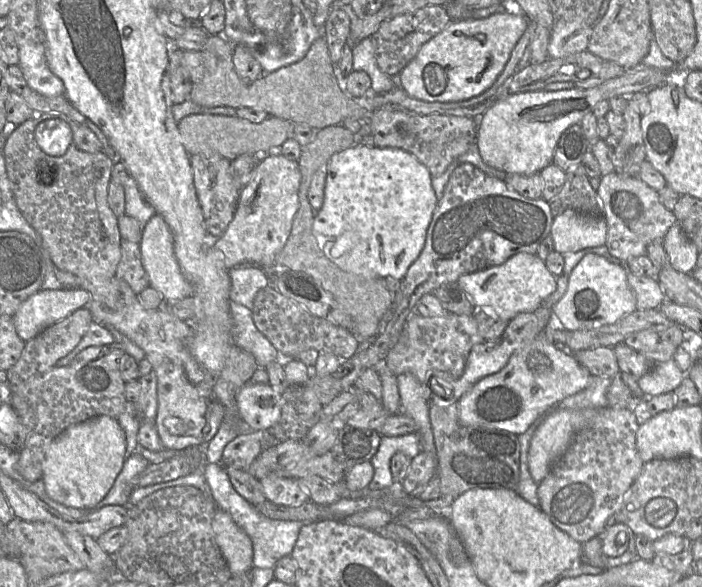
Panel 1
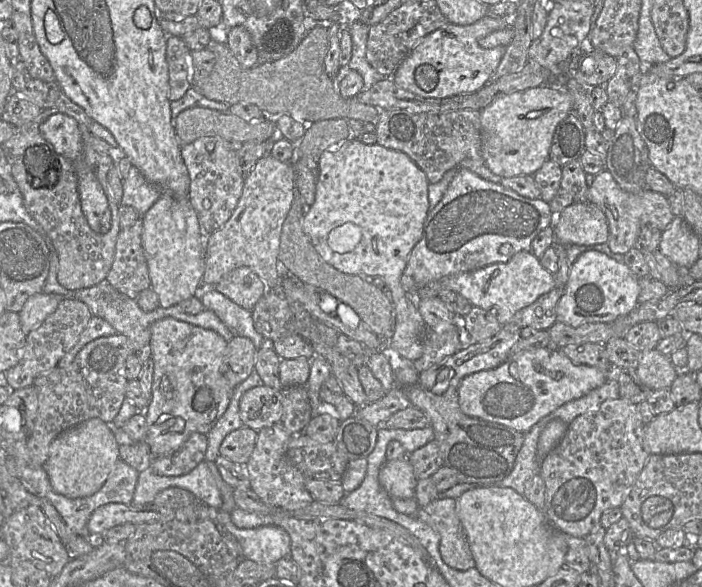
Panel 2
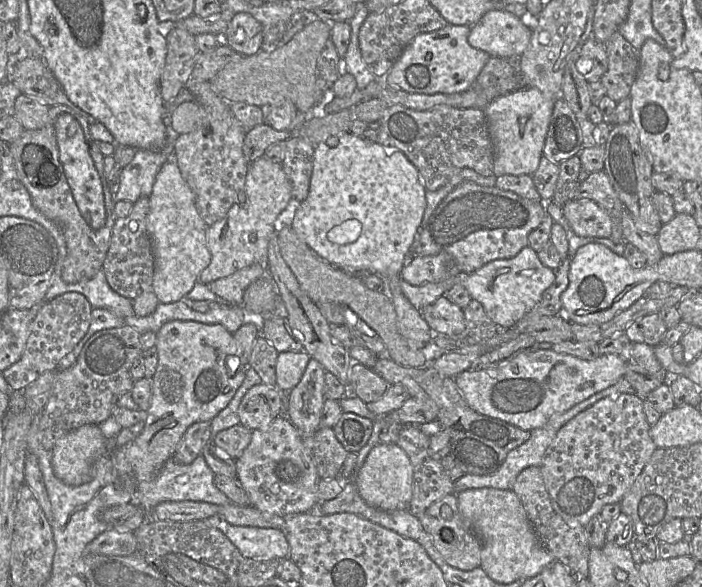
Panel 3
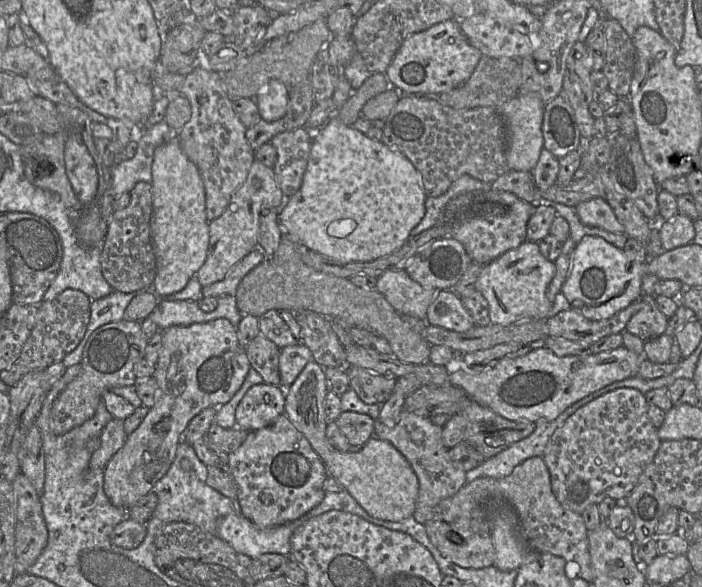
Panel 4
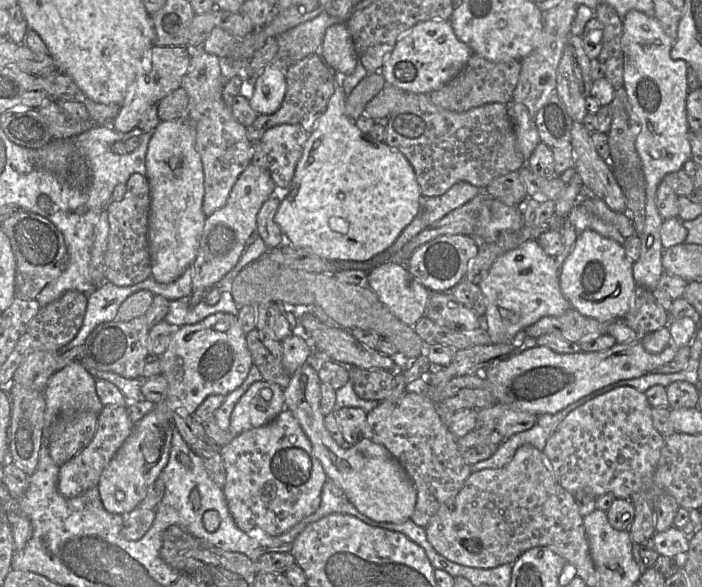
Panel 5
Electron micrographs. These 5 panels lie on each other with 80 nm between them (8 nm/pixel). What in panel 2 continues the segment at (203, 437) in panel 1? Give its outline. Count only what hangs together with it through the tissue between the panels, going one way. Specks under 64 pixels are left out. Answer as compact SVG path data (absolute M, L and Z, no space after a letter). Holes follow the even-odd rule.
M168 317L153 323L149 345L154 361L154 377L151 398L144 412L147 425L145 442L154 459L158 459L172 454L195 432L208 435L227 410L234 389L221 373L228 342L218 333Z

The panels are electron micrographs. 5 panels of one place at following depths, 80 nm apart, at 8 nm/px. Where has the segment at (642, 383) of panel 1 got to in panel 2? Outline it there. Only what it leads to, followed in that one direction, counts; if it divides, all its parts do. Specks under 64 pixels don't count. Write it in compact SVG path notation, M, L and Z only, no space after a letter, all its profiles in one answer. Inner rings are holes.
M656 349L641 351L637 376L651 390L670 388L678 375L670 356Z

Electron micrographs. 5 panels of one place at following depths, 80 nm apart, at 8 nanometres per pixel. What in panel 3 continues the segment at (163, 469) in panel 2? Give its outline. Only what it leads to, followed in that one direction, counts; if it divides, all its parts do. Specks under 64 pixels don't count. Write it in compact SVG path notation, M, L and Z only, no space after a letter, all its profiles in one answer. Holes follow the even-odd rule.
M196 422L182 436L175 453L171 457L175 462L188 465L201 455L204 446L209 442L211 422Z

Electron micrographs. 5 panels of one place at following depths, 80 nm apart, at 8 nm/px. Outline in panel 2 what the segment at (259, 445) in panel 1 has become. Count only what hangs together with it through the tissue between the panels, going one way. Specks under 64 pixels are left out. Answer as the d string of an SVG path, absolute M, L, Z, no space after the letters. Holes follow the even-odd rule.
M242 426L229 433L220 446L220 455L240 465L249 461L257 441L257 431Z

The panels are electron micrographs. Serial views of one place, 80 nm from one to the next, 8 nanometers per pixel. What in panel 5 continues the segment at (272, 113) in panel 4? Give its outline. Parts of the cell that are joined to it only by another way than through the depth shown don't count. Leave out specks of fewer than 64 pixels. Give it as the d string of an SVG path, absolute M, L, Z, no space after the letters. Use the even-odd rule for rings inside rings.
M268 64L254 79L254 92L249 99L250 106L258 114L273 114L282 105L287 83L279 67Z

